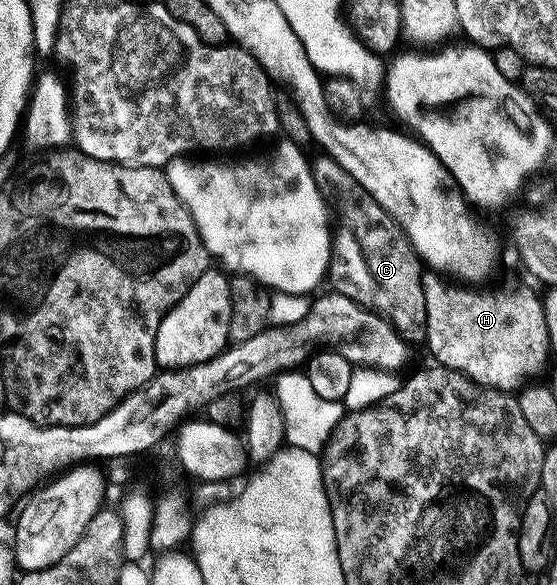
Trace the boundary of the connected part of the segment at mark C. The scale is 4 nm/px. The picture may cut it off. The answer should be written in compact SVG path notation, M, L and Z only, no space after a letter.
M320 155L311 166L317 185L332 185L336 205L340 208L340 218L334 221L335 292L379 313L405 341L423 342L428 332L425 266L408 241L408 233L332 157Z

